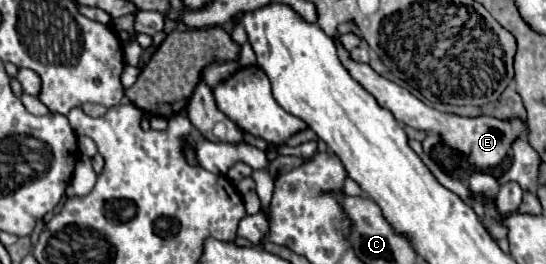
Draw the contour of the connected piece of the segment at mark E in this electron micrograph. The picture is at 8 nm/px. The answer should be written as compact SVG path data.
M338 36L333 37L333 41L337 48L338 58L342 62L342 66L350 72L350 76L364 88L368 90L376 102L390 110L392 116L406 124L406 126L412 126L416 130L424 130L424 132L434 132L434 134L440 134L444 144L448 144L450 148L456 148L460 152L464 152L468 156L468 162L480 170L486 170L486 168L492 168L496 164L502 162L502 158L510 152L510 146L514 142L514 138L518 136L524 136L528 132L526 124L522 120L498 120L498 118L492 118L492 116L478 116L478 118L462 118L462 116L456 116L456 114L444 114L444 112L438 112L436 108L430 108L426 106L424 102L420 102L416 96L412 96L406 88L382 78L380 74L376 74L368 64L360 64L360 62L354 62L348 54L348 50L344 50Z

